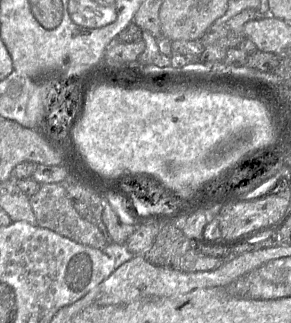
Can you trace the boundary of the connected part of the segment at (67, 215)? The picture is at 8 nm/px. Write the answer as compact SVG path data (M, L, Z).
M40 184L38 192L30 196L29 200L38 226L49 229L76 243L102 251L108 244L112 243L109 233L103 235L96 225L80 216L68 198L64 184Z

